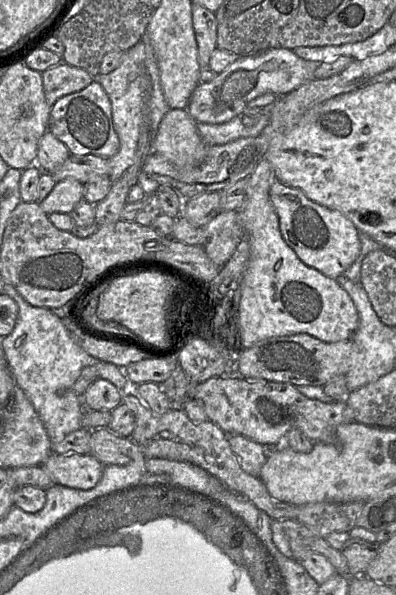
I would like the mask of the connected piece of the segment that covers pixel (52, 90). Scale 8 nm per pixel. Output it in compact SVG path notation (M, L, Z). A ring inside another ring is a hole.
M63 61L42 72L44 94L49 106L65 95L81 91L93 81L94 77L86 70Z

